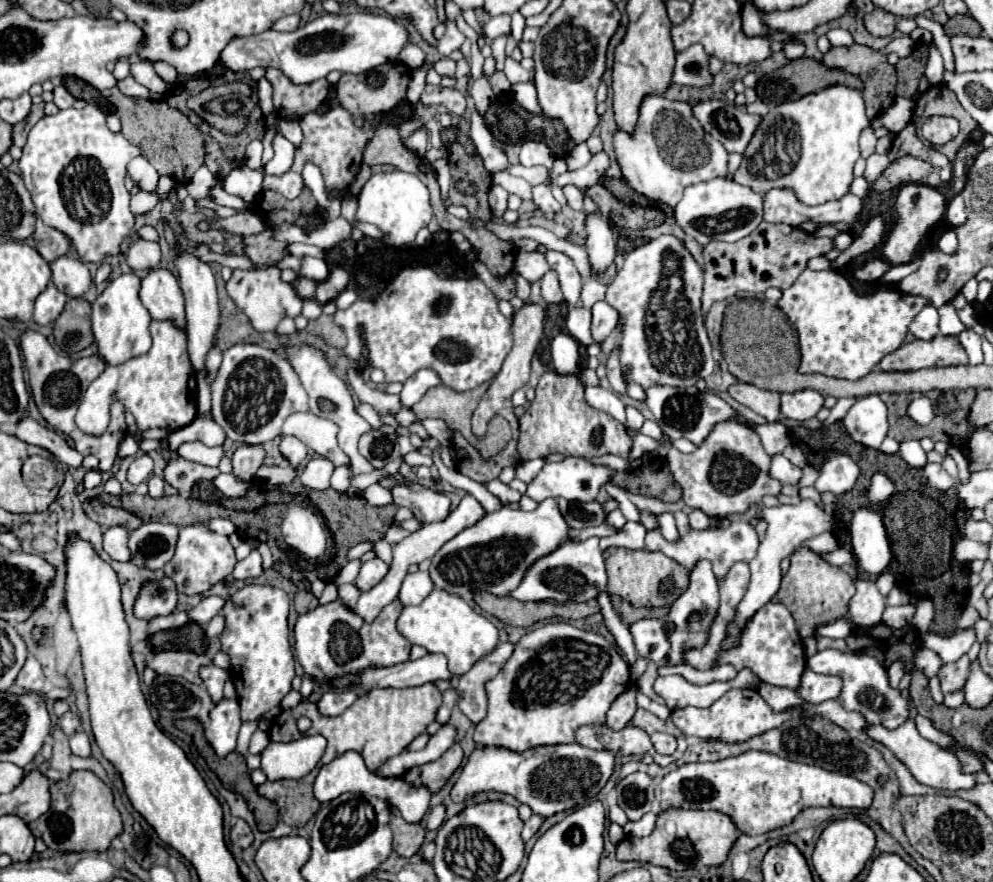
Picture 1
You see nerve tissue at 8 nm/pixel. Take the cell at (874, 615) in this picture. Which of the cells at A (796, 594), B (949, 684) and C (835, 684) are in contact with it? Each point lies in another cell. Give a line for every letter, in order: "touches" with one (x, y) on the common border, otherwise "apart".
A: touches (850, 598)
B: apart
C: apart

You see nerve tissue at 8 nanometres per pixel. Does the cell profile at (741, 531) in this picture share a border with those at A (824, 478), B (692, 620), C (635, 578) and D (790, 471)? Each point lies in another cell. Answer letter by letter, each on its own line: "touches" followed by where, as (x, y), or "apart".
A: apart
B: touches (711, 566)
C: touches (668, 557)
D: apart

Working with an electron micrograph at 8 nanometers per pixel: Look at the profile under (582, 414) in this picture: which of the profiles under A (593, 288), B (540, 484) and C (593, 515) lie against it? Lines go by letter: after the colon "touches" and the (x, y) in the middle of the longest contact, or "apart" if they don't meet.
A: apart
B: touches (574, 456)
C: apart

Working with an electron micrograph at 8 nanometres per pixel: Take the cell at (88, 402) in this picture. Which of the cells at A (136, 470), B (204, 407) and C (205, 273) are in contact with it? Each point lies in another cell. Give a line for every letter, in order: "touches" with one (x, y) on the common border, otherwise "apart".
A: apart
B: touches (196, 394)
C: touches (187, 352)

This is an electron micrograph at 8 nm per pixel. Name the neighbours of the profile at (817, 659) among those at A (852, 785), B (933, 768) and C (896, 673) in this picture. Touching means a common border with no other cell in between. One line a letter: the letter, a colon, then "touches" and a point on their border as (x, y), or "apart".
A: apart
B: touches (887, 727)
C: touches (889, 679)

